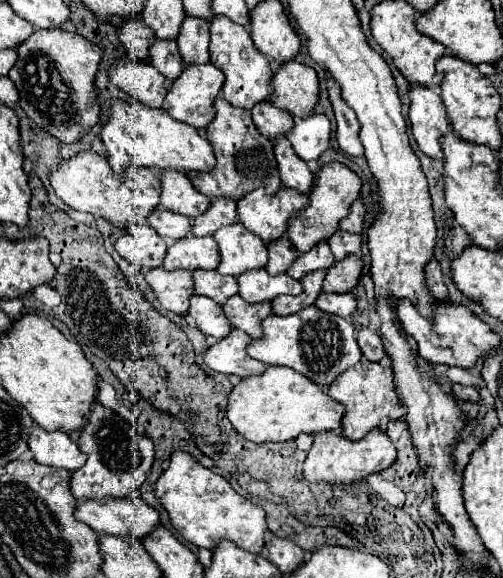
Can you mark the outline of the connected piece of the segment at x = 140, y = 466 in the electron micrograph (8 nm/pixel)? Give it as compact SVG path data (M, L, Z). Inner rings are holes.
M102 404L92 406L90 420L80 432L78 448L88 456L88 460L80 470L72 472L72 494L76 500L128 498L132 492L142 488L154 462L152 440L148 436L140 436L134 426Z

